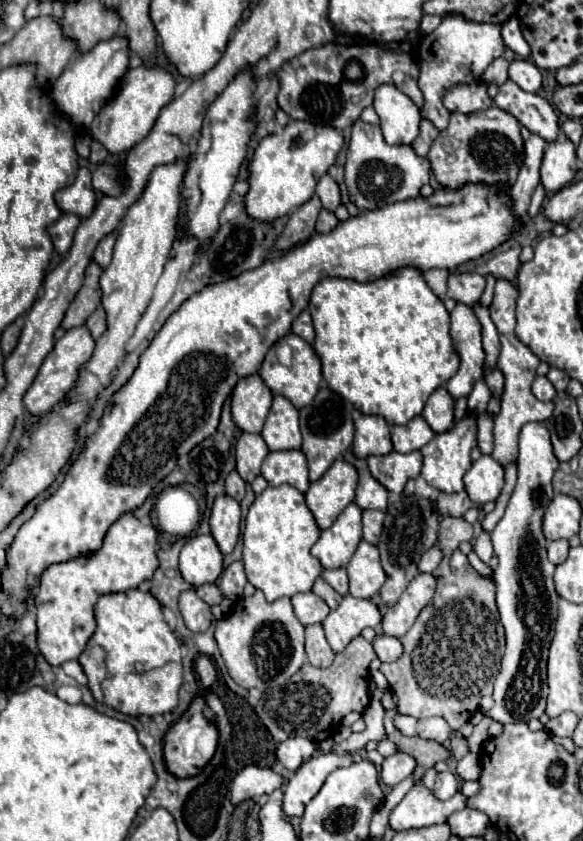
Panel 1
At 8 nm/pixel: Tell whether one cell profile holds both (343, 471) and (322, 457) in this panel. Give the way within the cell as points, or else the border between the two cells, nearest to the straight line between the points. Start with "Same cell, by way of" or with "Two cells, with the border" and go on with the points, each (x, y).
Two cells, with the border (311, 483), (316, 482), (316, 480), (319, 480), (328, 471), (328, 468), (330, 468), (330, 466), (336, 460), (344, 458)

